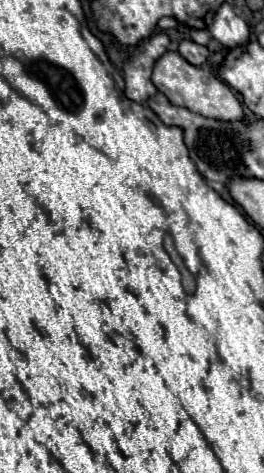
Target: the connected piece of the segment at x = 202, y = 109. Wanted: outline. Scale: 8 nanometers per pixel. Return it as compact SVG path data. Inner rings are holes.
M164 52L156 60L154 72L152 72L152 82L160 92L166 94L166 98L172 104L188 108L188 110L202 114L206 118L218 118L218 120L242 120L242 118L246 118L240 102L236 100L236 96L230 92L230 88L222 80L218 80L208 70L192 66L178 52Z

